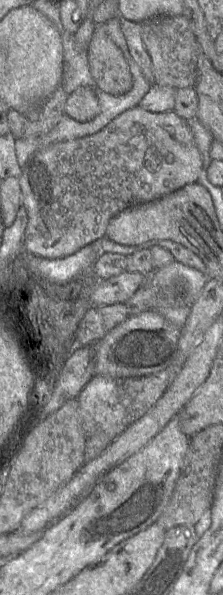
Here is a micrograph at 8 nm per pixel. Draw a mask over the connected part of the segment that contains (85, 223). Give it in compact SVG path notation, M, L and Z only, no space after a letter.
M136 106L114 118L99 132L58 142L34 152L21 168L21 205L27 211L24 254L47 259L73 255L106 235L110 220L124 209L157 200L183 186L196 183L202 157L190 128L174 110L154 113Z

